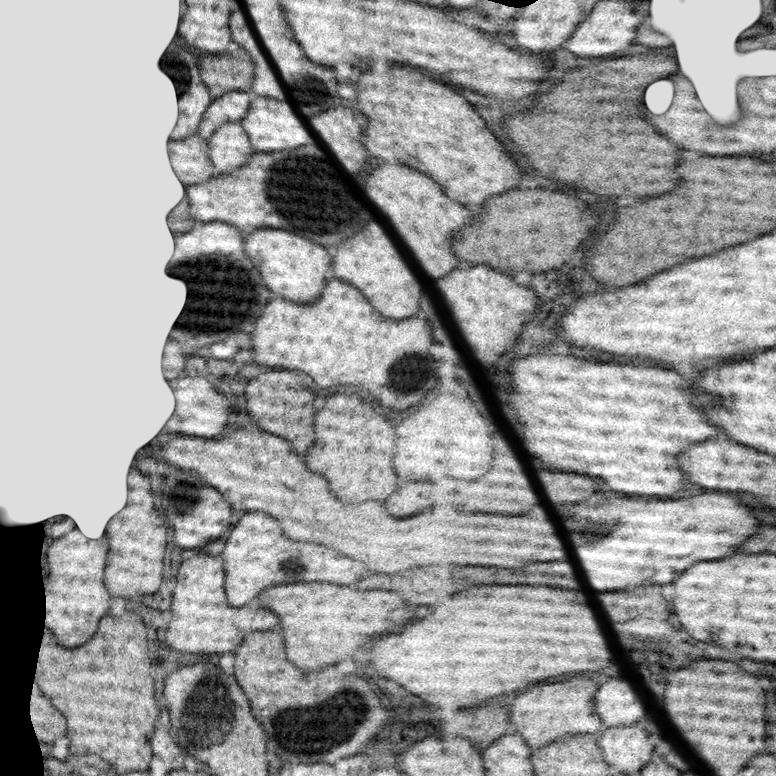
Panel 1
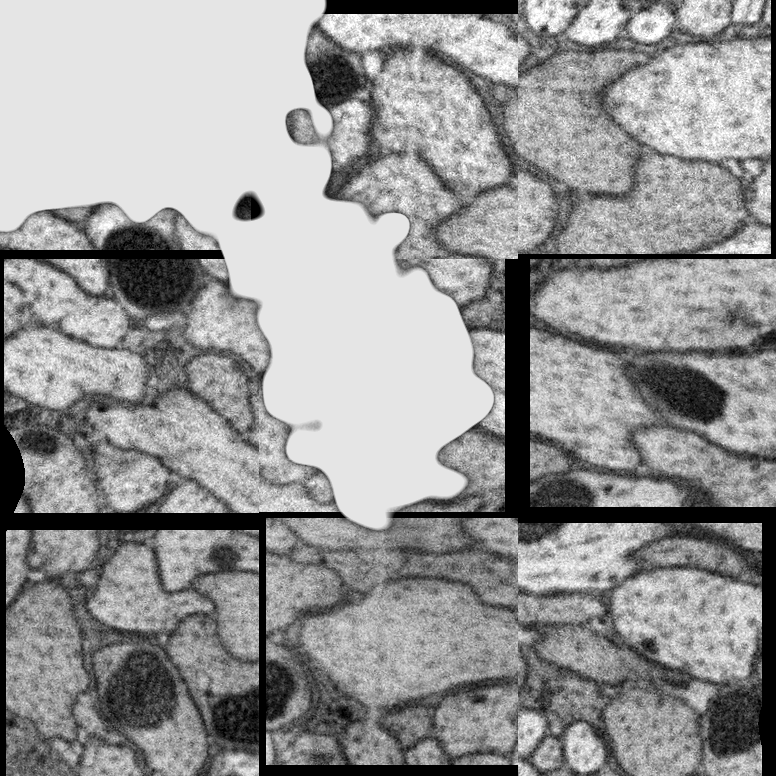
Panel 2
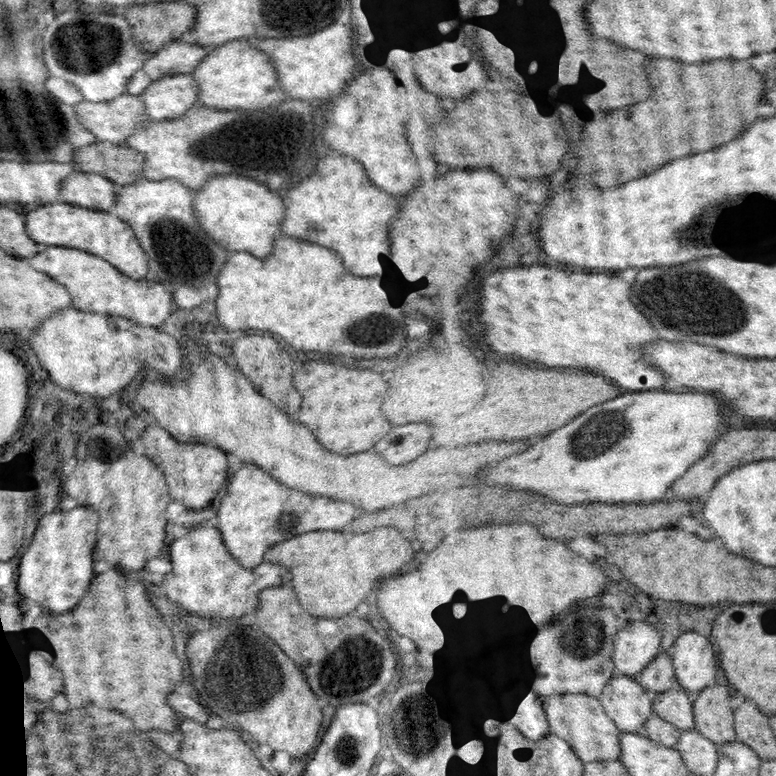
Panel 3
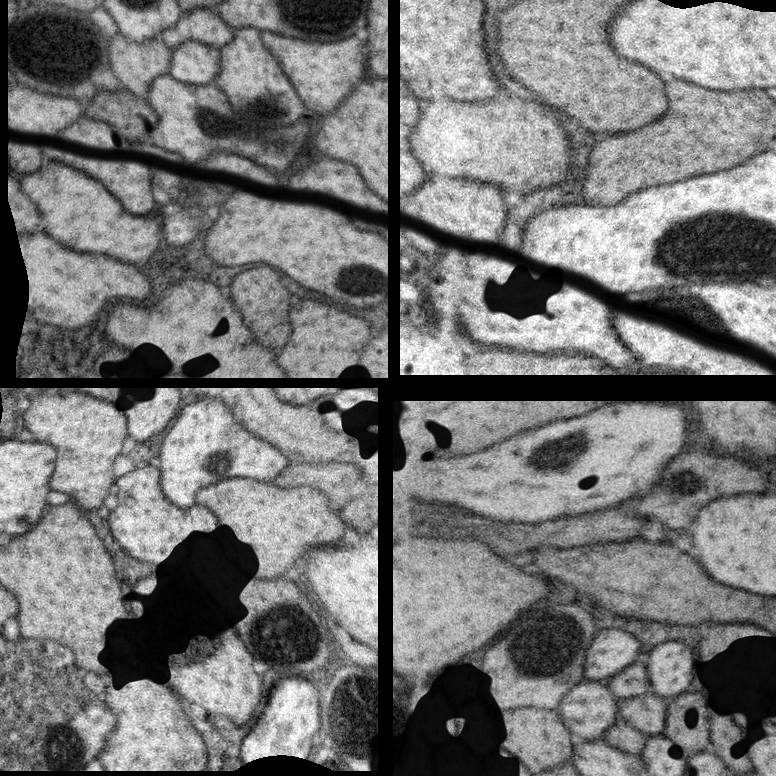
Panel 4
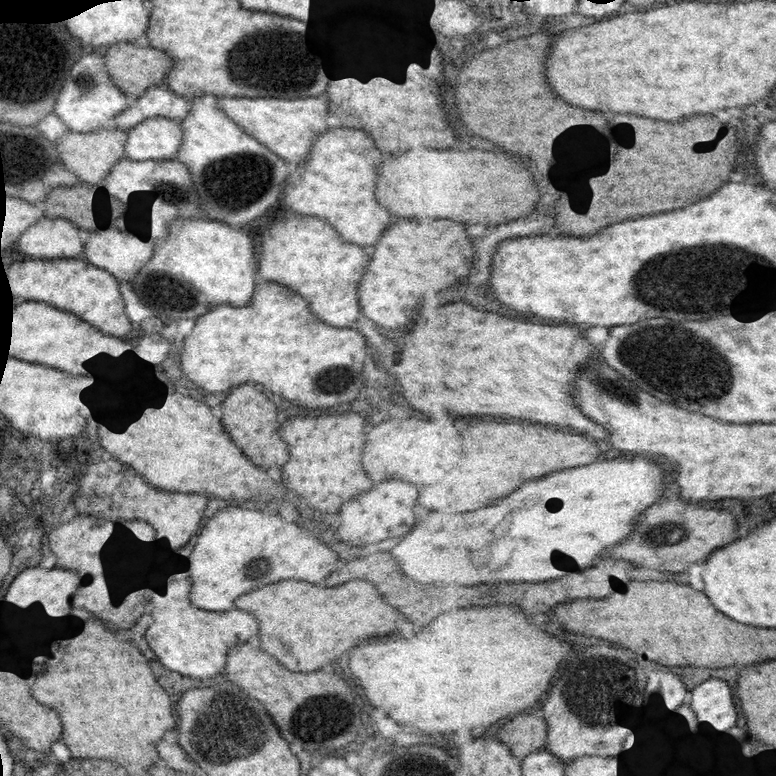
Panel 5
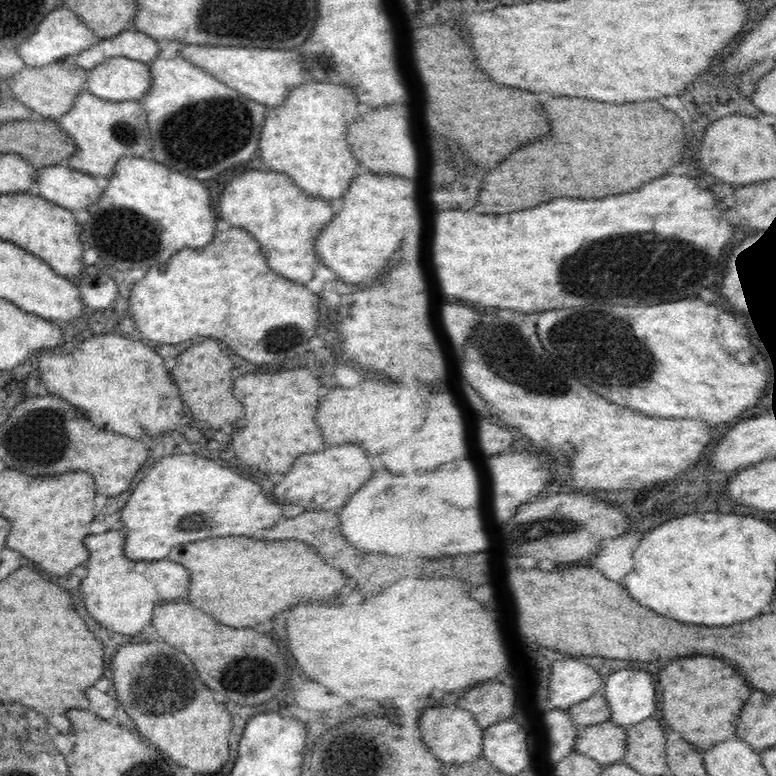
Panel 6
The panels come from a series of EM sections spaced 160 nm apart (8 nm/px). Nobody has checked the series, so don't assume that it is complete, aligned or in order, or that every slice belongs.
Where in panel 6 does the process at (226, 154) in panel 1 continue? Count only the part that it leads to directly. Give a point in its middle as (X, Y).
(118, 79)

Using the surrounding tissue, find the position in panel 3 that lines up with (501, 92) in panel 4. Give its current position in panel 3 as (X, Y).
(469, 81)

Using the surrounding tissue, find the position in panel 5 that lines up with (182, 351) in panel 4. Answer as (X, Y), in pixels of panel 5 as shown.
(190, 469)

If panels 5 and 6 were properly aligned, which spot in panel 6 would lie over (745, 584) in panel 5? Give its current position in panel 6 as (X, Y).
(665, 576)

